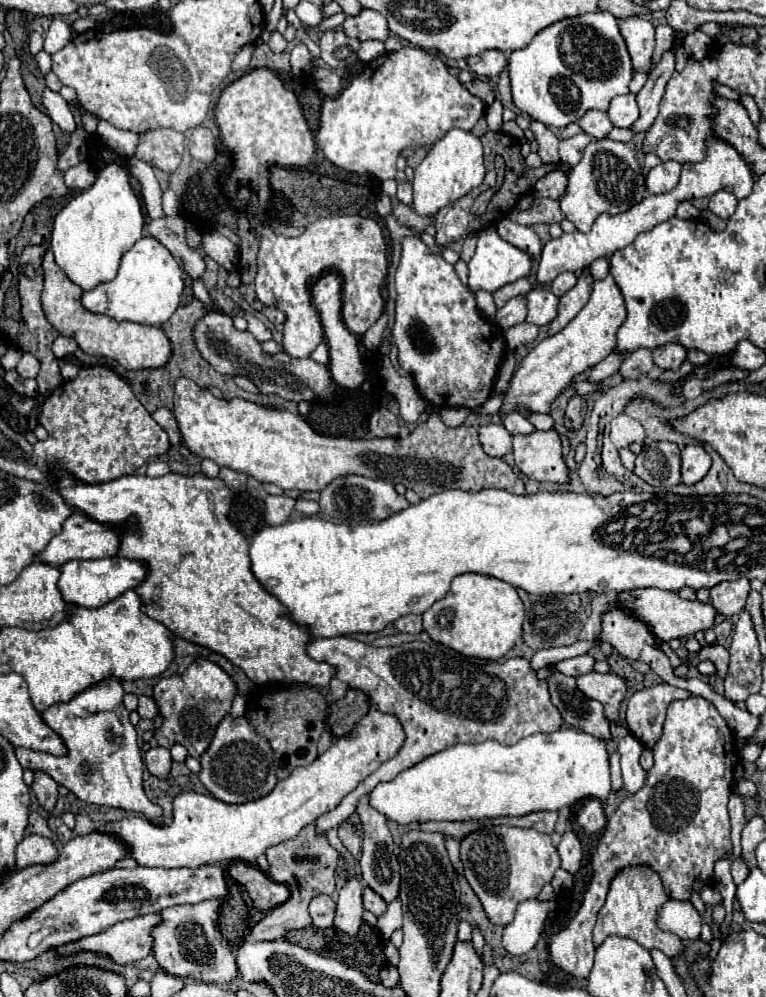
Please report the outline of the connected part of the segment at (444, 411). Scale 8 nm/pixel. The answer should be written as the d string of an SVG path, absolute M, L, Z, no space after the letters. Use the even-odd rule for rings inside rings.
M442 407L442 409L438 411L438 415L442 417L442 421L444 421L448 427L458 427L458 425L462 425L468 413L470 413L470 411L468 411L466 407Z

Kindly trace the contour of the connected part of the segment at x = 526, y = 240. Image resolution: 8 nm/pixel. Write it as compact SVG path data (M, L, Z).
M502 219L496 227L498 235L508 241L510 245L526 251L532 259L538 259L540 257L540 251L542 251L542 243L538 239L538 235L530 229L530 227L524 227L524 225L518 225L510 219Z

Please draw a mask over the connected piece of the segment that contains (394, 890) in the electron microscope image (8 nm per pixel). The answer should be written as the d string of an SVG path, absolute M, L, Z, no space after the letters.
M368 795L360 799L358 809L356 809L362 829L364 829L364 839L362 839L362 857L360 857L360 869L362 869L362 881L374 891L378 893L386 903L392 903L394 899L398 899L398 889L400 889L400 865L394 853L394 841L392 835L386 827L386 817L382 813L378 813L376 809L370 807L368 803Z

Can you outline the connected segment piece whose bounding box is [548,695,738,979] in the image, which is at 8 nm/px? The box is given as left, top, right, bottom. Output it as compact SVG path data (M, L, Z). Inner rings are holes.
M690 695L668 707L664 735L654 745L654 767L648 771L644 787L626 797L608 819L598 851L592 857L594 877L582 907L568 927L550 939L550 959L560 969L576 979L586 979L590 975L594 963L592 927L618 869L640 863L650 865L660 875L668 895L680 901L690 899L692 889L700 891L710 883L714 861L732 853L726 805L732 793L736 761L736 737L710 701ZM660 833L664 833L662 839Z

